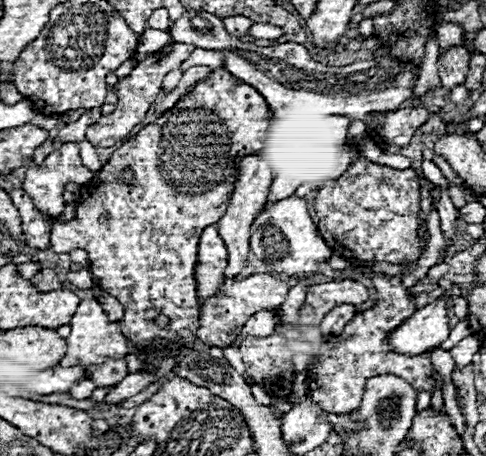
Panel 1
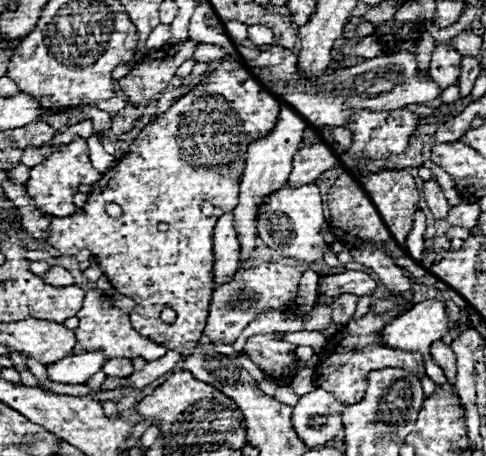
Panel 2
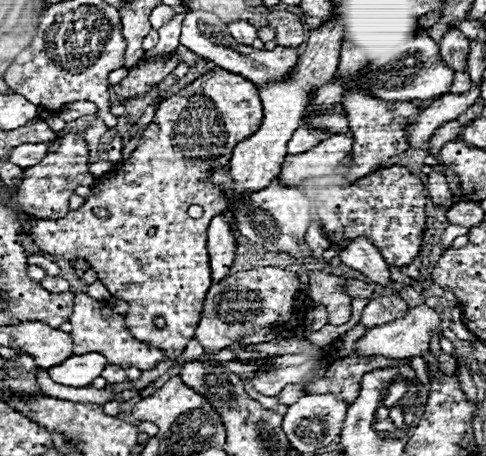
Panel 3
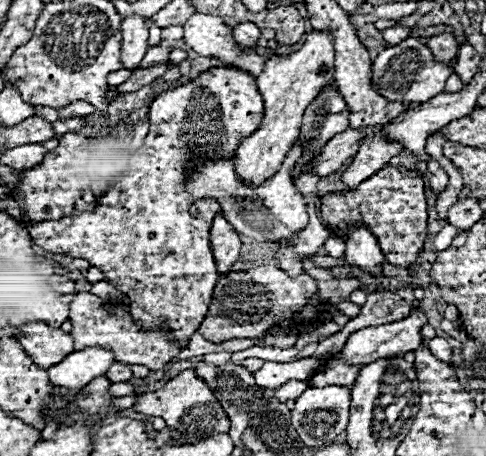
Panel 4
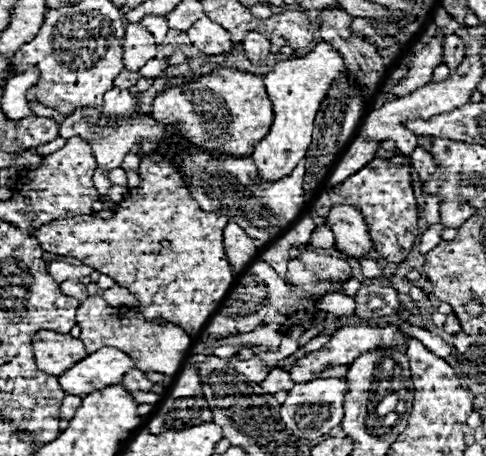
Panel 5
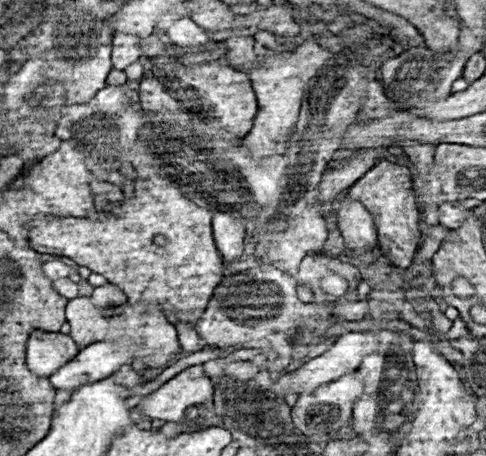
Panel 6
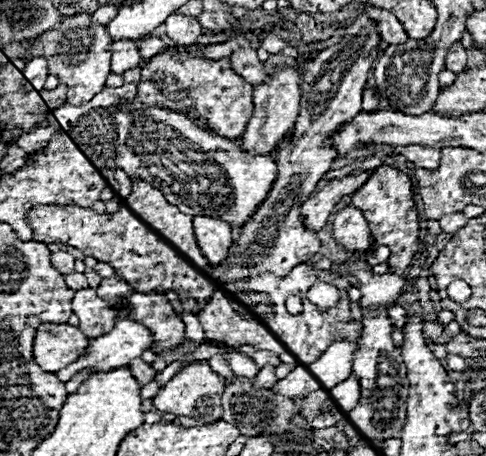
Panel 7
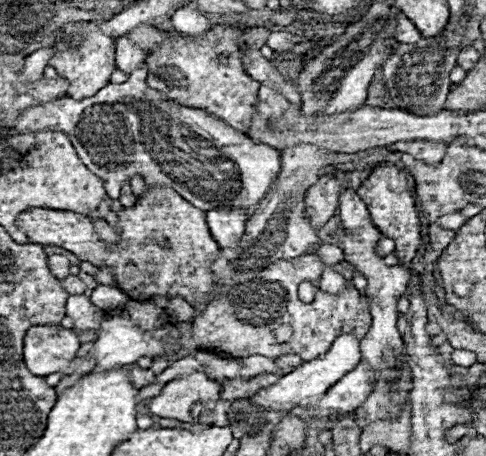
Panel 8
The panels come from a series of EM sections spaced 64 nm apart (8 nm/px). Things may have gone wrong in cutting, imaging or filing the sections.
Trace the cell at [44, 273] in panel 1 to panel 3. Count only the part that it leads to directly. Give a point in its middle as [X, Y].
[56, 284]

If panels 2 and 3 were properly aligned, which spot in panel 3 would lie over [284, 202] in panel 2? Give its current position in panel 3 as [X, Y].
[273, 207]

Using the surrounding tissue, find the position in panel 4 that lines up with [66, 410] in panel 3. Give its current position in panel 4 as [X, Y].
[62, 409]

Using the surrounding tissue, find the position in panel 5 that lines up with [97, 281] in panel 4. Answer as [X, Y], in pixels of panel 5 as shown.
[107, 287]

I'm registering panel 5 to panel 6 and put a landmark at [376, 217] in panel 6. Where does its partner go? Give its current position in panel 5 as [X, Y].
[369, 214]

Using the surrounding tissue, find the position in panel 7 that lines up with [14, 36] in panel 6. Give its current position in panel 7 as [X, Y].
[13, 44]

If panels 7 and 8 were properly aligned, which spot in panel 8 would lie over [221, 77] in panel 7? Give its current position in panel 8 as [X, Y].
[230, 73]

